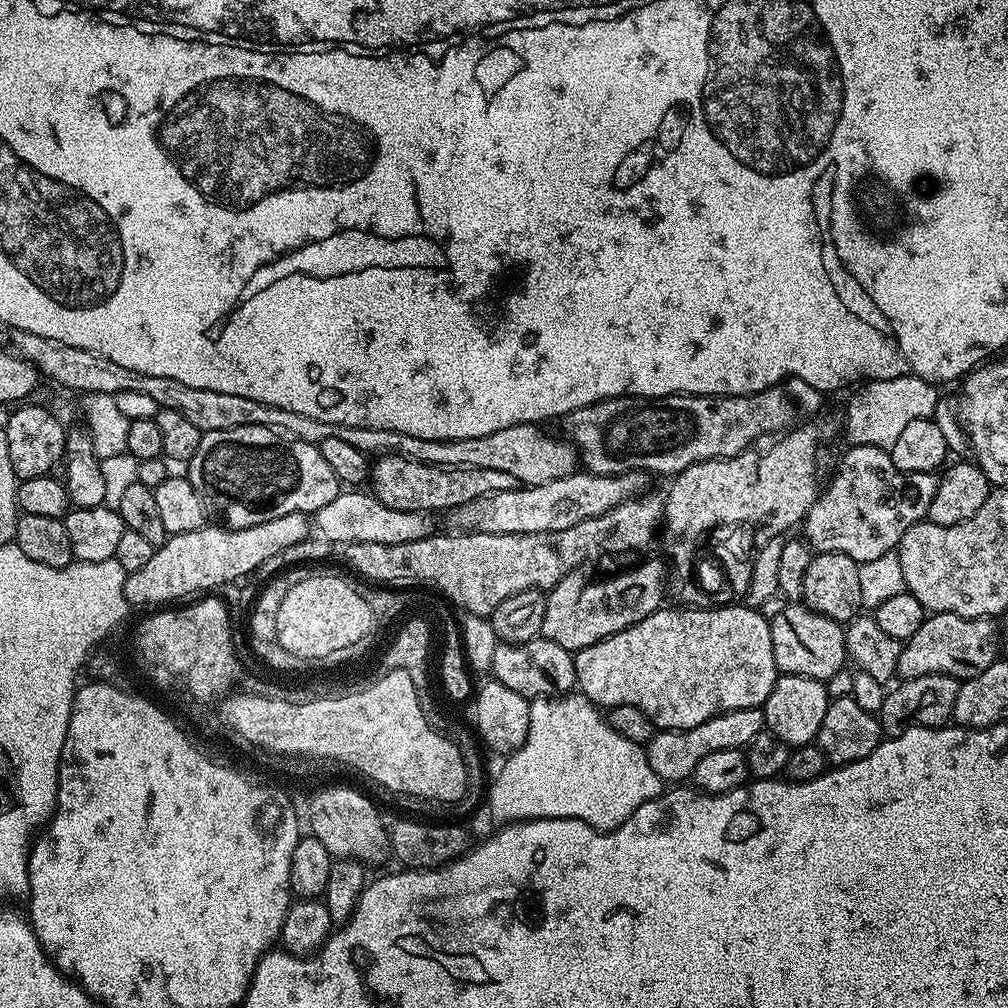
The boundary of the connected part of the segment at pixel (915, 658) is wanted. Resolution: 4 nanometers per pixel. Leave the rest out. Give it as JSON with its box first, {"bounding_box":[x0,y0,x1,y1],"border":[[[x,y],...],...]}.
{"bounding_box":[896,612,998,682],"border":[[[937,612],[929,615],[918,626],[918,631],[909,640],[903,641],[896,667],[900,680],[913,680],[919,676],[929,676],[930,674],[942,674],[943,676],[955,676],[957,680],[963,682],[982,674],[991,664],[995,664],[998,659],[996,653],[996,624],[992,618],[981,618],[978,620],[967,620],[953,612]]]}

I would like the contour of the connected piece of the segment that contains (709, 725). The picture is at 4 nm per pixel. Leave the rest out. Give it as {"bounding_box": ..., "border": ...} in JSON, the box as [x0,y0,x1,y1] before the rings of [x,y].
{"bounding_box":[646,708,765,782],"border":[[[739,708],[733,712],[722,712],[719,716],[711,716],[706,722],[702,722],[693,728],[669,728],[660,730],[653,735],[652,739],[646,745],[648,761],[650,766],[654,766],[654,774],[658,774],[658,778],[665,782],[684,782],[684,780],[693,775],[698,766],[698,762],[702,762],[702,758],[706,758],[706,754],[714,754],[714,750],[734,750],[735,748],[747,749],[748,743],[754,738],[754,734],[765,731],[764,726],[764,709],[759,708]]]}

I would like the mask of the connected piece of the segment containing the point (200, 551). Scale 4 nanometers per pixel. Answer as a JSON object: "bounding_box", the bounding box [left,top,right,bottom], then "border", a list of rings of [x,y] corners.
{"bounding_box":[124,512,310,606],"border":[[[303,512],[282,514],[282,518],[270,518],[270,522],[258,522],[258,526],[249,528],[212,527],[216,528],[205,526],[186,534],[169,535],[153,551],[150,562],[146,562],[142,570],[127,573],[124,578],[124,597],[128,599],[129,605],[168,606],[197,594],[211,593],[216,590],[212,588],[251,577],[256,568],[266,562],[266,558],[274,558],[274,554],[286,550],[286,546],[294,546],[310,536],[310,520]]]}

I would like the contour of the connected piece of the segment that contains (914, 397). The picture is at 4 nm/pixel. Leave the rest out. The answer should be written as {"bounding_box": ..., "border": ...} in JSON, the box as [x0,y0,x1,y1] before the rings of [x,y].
{"bounding_box":[846,376,939,452],"border":[[[917,376],[867,381],[850,402],[846,416],[848,442],[851,445],[874,446],[890,452],[907,423],[931,419],[938,404],[939,392],[927,380]]]}

